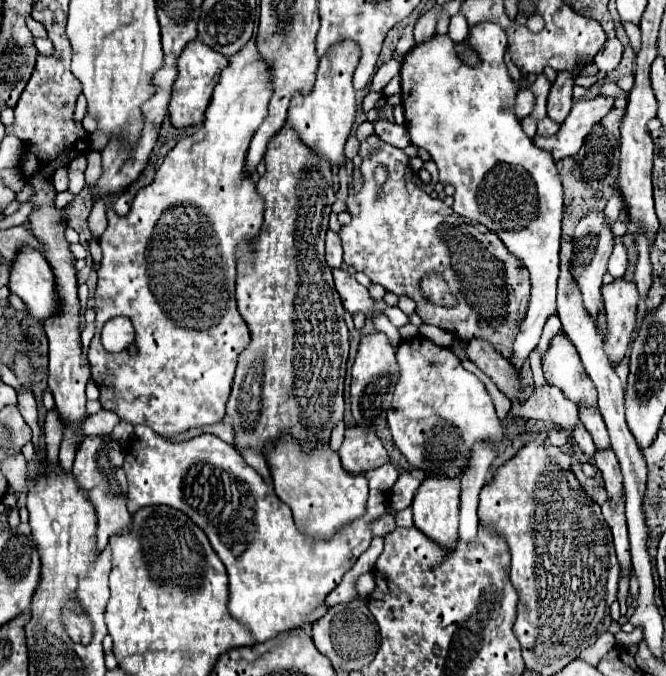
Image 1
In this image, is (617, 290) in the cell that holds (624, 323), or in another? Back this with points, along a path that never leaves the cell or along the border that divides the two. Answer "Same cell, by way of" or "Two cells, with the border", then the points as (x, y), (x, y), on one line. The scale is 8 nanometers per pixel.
Same cell, by way of (628, 322), (618, 309)

